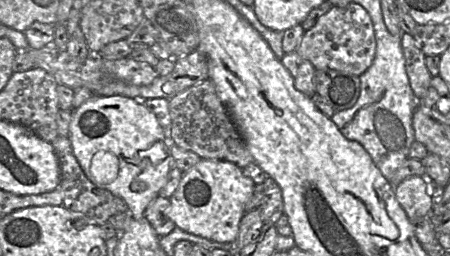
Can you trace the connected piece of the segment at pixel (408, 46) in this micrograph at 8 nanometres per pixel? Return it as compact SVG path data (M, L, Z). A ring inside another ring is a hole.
M403 34L401 43L410 85L416 97L422 99L426 96L433 78L426 65L426 55L415 45L411 34Z

